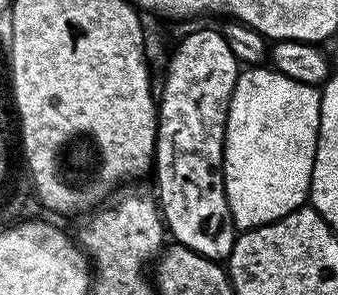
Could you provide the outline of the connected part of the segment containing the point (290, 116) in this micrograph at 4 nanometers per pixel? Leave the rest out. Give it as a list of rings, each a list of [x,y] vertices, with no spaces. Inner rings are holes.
[[[255,64],[252,70],[244,69],[233,88],[233,96],[227,113],[225,144],[223,145],[223,183],[227,203],[236,231],[261,228],[273,224],[289,212],[308,205],[311,197],[313,160],[317,156],[317,140],[321,124],[321,90],[296,78],[290,78],[280,70]]]

